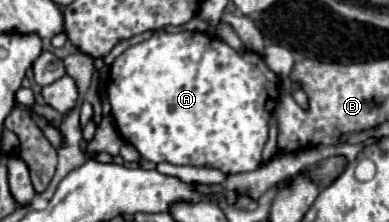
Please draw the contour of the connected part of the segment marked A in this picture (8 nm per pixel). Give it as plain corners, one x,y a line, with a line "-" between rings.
177,31
177,33
153,33
149,39
127,47
113,63
109,69
109,79
107,79
107,99
111,103
111,115
113,121
123,137
125,143
131,143
143,159
153,161
153,163
173,163
173,165
193,165
193,167
213,167
219,169
223,173
243,173
243,171
255,171
259,169
261,163
261,153
263,147
267,143
269,137
269,117
271,111
277,105
277,97
279,97
279,77
267,67
265,59
255,53
255,51
245,51
245,53
237,53
233,47
229,47
225,41
221,41
219,37
207,35
207,33
199,33
199,31

